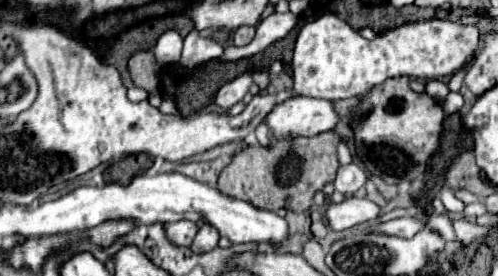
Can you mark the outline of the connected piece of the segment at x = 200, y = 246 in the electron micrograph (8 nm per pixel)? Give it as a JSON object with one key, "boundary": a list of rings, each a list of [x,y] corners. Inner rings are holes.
{"boundary":[[[204,223],[204,225],[200,227],[200,231],[198,231],[198,235],[194,237],[190,249],[192,249],[194,253],[212,251],[212,249],[218,245],[218,239],[220,239],[220,237],[218,237],[218,231],[216,231],[214,227],[210,227],[208,223]]]}

